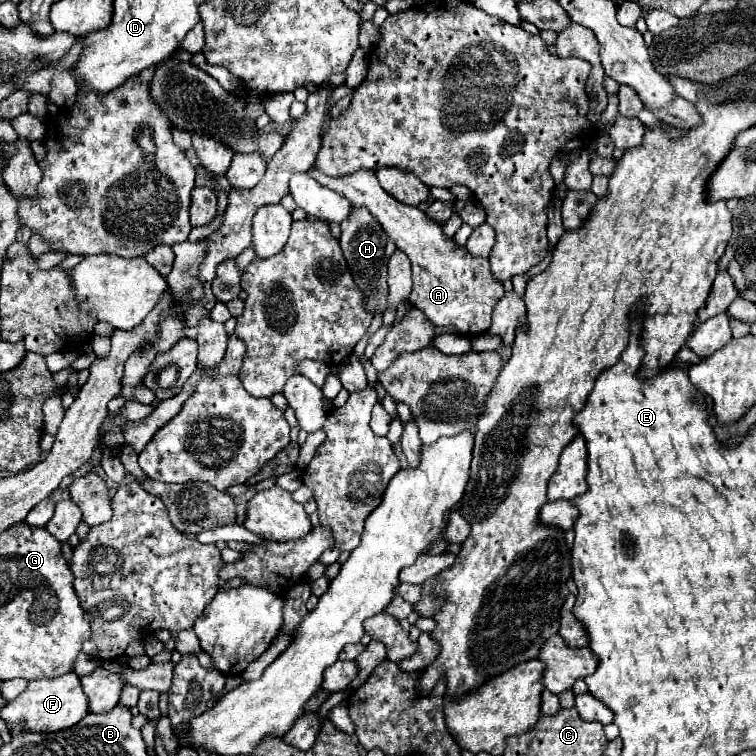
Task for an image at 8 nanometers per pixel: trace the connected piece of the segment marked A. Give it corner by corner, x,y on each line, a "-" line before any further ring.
314,165
308,175
320,185
344,195
354,209
366,207
382,225
384,233
396,243
396,249
408,255
413,281
410,303
420,309
428,321
436,327
456,327
462,335
480,335
488,331
492,323
492,309
496,301
504,297
504,287
492,279
490,263
486,259
468,255
466,247
458,247
450,237
446,237
442,233
442,225
432,223
424,211
388,195
370,169
358,169
344,177
328,177

